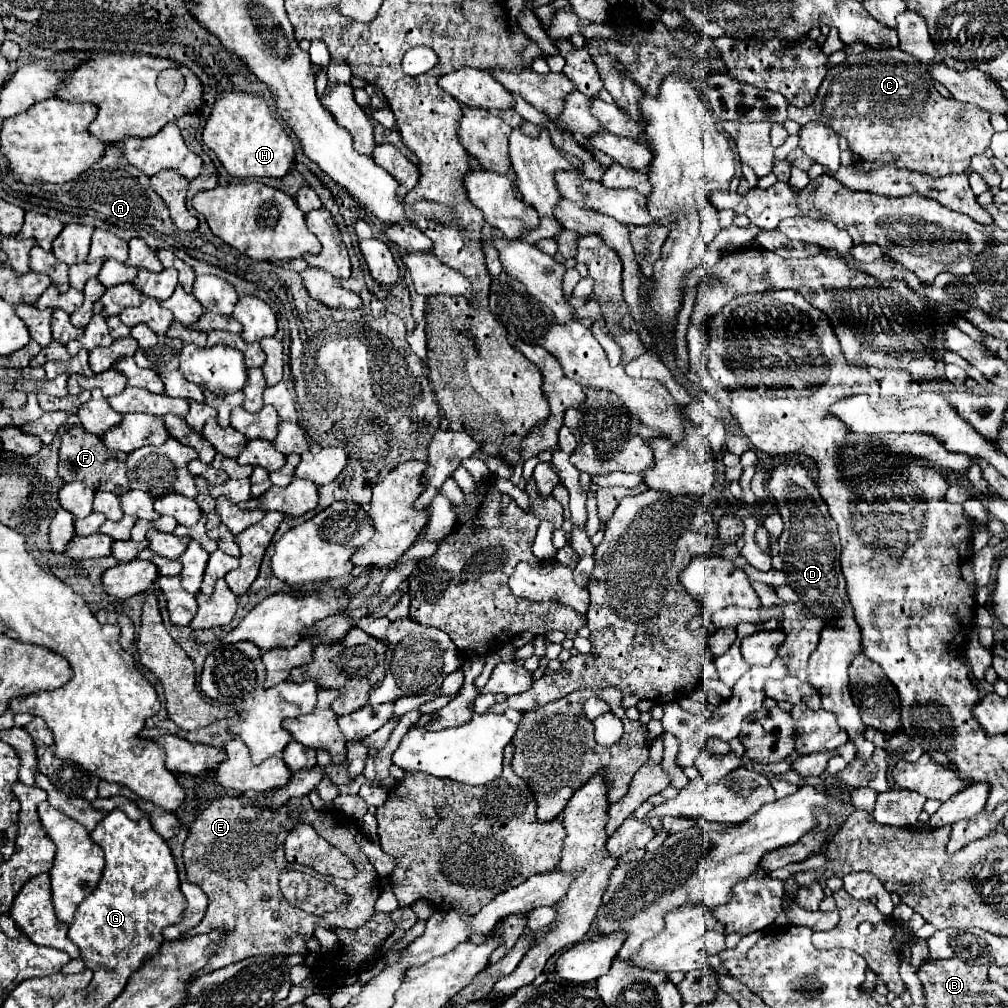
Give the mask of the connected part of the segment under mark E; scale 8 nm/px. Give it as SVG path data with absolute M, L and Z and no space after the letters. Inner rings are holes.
M257 793L253 797L243 795L215 799L205 811L197 815L185 839L183 861L187 867L187 881L203 889L209 905L203 921L193 929L185 931L181 939L209 933L215 929L225 931L219 943L209 945L209 961L203 969L195 971L195 977L207 975L215 969L227 967L253 955L307 955L305 935L313 935L315 925L327 929L345 925L351 929L369 921L375 913L373 907L381 893L381 887L373 865L357 847L357 843L363 839L357 819L349 819L347 815L341 815L341 811L315 811L307 797L291 797L285 805L271 811L259 803L261 797L265 797L265 793ZM303 823L313 825L313 829L319 831L329 841L329 845L337 847L343 855L347 855L357 869L357 875L353 879L331 877L335 885L343 887L351 895L347 907L339 909L339 913L315 917L290 906L279 891L277 877L283 869L289 867L283 855L285 837L291 833L291 829Z

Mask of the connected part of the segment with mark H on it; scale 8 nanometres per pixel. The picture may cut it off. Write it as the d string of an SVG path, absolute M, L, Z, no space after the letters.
M225 93L219 97L203 129L203 143L235 177L285 177L295 163L291 135L275 119L261 93Z

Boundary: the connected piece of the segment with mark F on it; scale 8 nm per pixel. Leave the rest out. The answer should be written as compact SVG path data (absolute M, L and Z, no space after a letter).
M71 427L61 439L59 453L59 473L63 481L81 481L93 491L113 491L115 495L127 493L127 455L119 451L109 451L97 435L89 435L83 427Z

